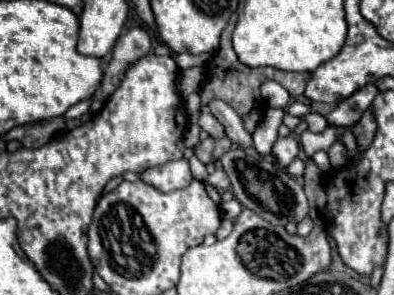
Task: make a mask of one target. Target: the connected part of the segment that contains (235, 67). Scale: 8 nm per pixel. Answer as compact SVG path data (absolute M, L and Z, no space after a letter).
M235 17L231 19L229 27L223 31L221 35L221 45L219 45L219 51L209 59L207 63L207 83L203 83L203 89L201 89L201 103L203 107L211 101L211 99L221 99L225 103L229 103L239 115L241 119L245 121L245 127L247 131L255 131L255 127L259 125L261 117L265 115L265 101L259 93L259 87L263 85L263 81L267 79L273 79L277 83L281 83L289 93L291 97L301 97L303 91L305 91L305 85L307 81L311 79L311 73L287 73L287 71L279 71L279 69L271 69L271 67L259 67L259 69L251 69L247 65L243 65L235 51L233 51L233 45L231 45L231 33L233 33L233 27L235 27Z

